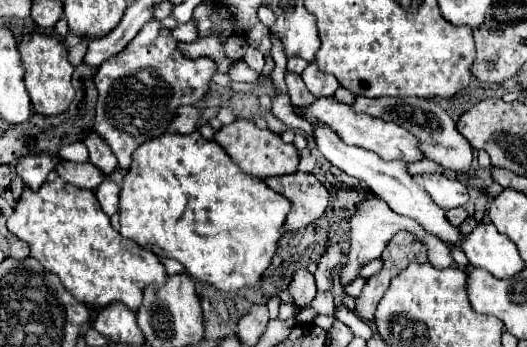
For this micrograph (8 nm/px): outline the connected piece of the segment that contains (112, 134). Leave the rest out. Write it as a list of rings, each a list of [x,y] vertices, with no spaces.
[[[150,20],[120,54],[108,58],[100,66],[94,78],[98,88],[94,132],[98,132],[112,148],[122,170],[128,170],[134,150],[146,140],[162,136],[178,106],[196,104],[206,94],[214,74],[214,60],[186,58],[176,48],[170,30],[166,30],[158,20]]]

